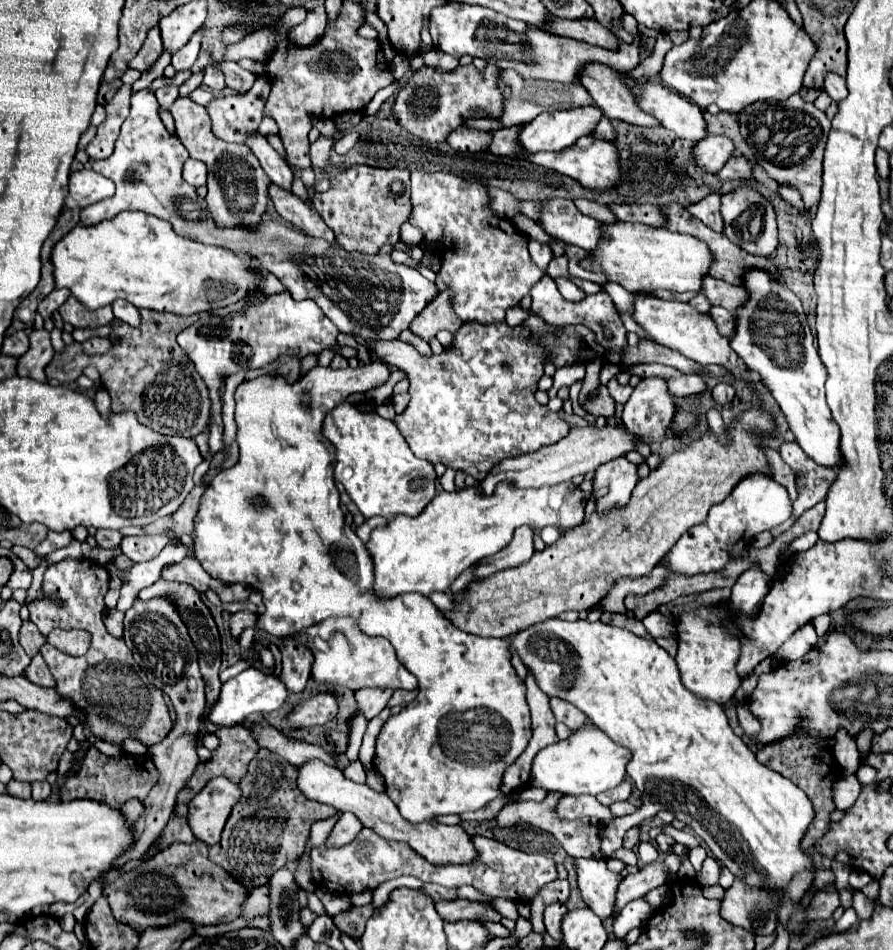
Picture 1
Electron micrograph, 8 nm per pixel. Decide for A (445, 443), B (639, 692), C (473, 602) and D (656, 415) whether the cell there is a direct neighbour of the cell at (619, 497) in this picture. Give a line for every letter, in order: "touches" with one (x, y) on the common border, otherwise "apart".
A: apart
B: apart
C: touches (619, 505)
D: apart

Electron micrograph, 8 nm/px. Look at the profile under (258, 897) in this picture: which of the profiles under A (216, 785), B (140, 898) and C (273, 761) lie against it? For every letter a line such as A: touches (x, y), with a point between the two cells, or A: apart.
A: apart
B: touches (244, 903)
C: touches (257, 886)

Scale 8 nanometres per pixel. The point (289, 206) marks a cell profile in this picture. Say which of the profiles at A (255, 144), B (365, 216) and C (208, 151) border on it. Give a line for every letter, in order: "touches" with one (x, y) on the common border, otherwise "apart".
A: touches (279, 186)
B: touches (323, 220)
C: touches (267, 192)

